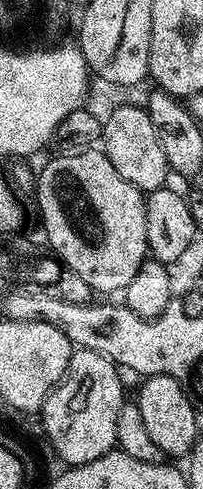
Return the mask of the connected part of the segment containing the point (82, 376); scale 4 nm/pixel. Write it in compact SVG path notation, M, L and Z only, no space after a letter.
M76 349L71 355L63 379L51 390L41 411L43 430L47 433L47 442L55 449L57 457L67 466L89 464L89 460L97 460L97 456L105 456L105 452L116 449L117 412L121 412L125 401L123 382L119 379L120 367L105 356L92 350Z

